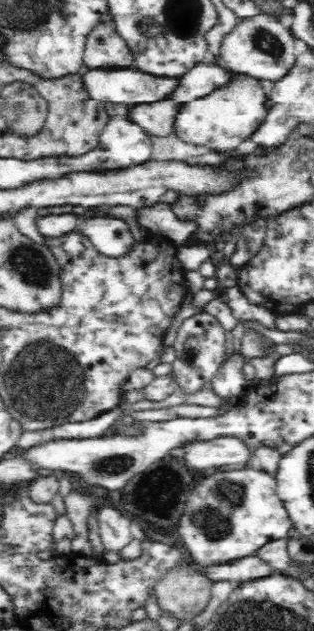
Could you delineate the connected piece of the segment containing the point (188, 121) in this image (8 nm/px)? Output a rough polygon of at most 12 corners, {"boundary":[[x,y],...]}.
{"boundary":[[235,71],[179,105],[183,140],[233,151],[265,119],[262,79]]}

